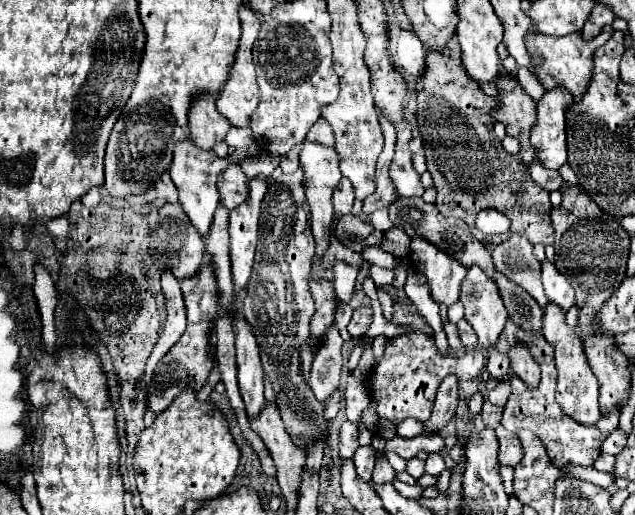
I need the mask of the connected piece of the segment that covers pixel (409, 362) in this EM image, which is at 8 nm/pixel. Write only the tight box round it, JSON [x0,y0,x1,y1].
[365,331,487,423]

